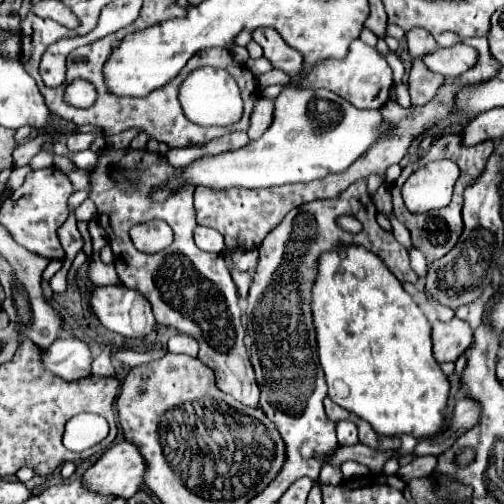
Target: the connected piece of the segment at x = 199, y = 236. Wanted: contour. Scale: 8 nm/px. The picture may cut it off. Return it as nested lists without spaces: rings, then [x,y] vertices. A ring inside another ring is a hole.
[[[197,227],[195,229],[195,243],[203,251],[211,251],[211,253],[219,253],[219,255],[225,253],[223,235],[211,227]]]

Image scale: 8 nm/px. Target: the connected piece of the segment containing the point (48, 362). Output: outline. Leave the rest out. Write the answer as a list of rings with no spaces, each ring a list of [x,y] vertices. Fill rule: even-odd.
[[[55,339],[47,349],[41,349],[41,365],[45,371],[63,377],[67,381],[79,381],[87,375],[91,375],[91,351],[81,339]]]

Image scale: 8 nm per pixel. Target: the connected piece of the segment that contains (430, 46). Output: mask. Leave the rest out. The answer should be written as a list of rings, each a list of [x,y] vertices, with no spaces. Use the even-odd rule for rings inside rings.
[[[411,29],[405,35],[405,39],[407,39],[407,47],[409,47],[411,57],[421,57],[421,55],[425,57],[425,55],[429,55],[429,53],[433,53],[437,49],[435,39],[423,29]]]

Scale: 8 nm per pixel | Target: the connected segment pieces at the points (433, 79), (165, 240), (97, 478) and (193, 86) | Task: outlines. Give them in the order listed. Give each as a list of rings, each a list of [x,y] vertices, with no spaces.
[[[413,59],[413,67],[409,73],[409,93],[411,105],[425,105],[429,103],[437,89],[443,85],[443,75],[429,71],[421,59]]]
[[[151,221],[135,225],[131,229],[131,239],[139,251],[159,253],[173,243],[173,229],[163,221]]]
[[[121,441],[107,449],[101,459],[85,471],[83,479],[93,491],[129,499],[141,491],[145,473],[147,463],[139,449],[129,441]]]
[[[201,67],[195,69],[181,85],[181,93],[179,93],[179,101],[181,107],[185,111],[185,115],[199,125],[233,125],[241,119],[241,95],[239,95],[239,87],[235,83],[235,79],[223,71],[223,69],[215,69],[215,67]]]

